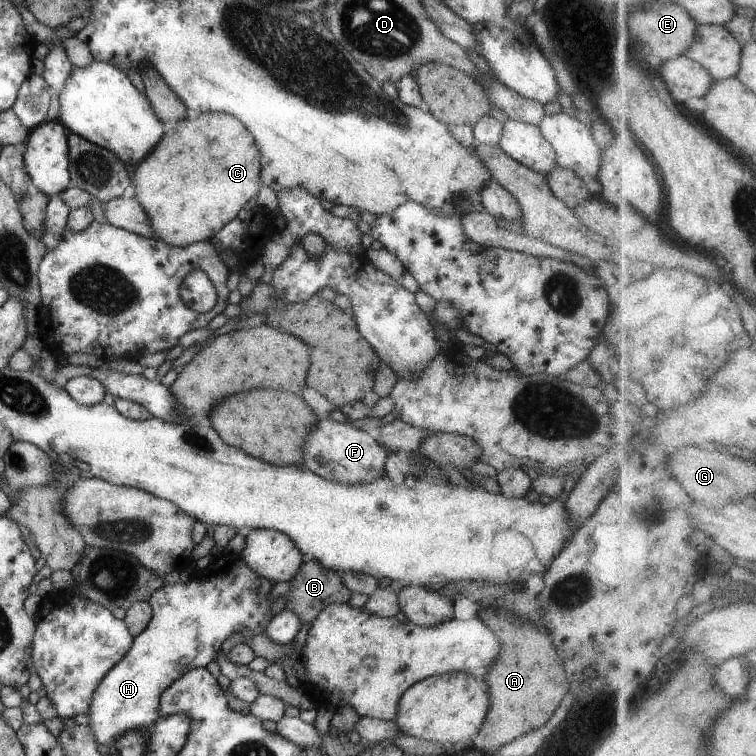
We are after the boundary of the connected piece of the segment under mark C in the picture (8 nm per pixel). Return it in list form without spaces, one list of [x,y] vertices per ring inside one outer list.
[[[202,114],[196,120],[178,122],[176,128],[164,133],[158,146],[136,164],[135,169],[130,194],[146,210],[156,239],[170,246],[184,247],[209,241],[223,226],[232,222],[244,204],[260,190],[260,152],[242,122],[228,114]]]

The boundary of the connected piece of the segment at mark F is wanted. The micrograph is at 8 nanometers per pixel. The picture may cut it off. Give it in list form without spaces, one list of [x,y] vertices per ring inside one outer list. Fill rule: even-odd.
[[[322,417],[312,432],[306,436],[306,450],[302,467],[314,474],[344,484],[368,484],[378,476],[386,476],[385,462],[389,453],[377,444],[374,433],[358,430],[350,423],[340,423],[332,418]]]

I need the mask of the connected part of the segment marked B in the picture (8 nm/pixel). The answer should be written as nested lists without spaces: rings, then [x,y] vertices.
[[[306,559],[294,580],[290,581],[288,604],[285,608],[296,612],[302,625],[310,624],[328,604],[348,603],[350,595],[340,573],[322,566],[316,560]]]

